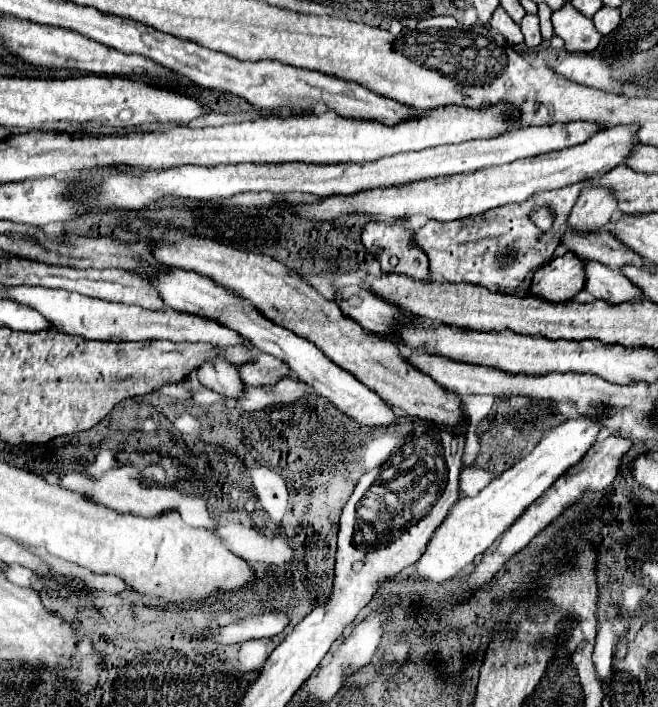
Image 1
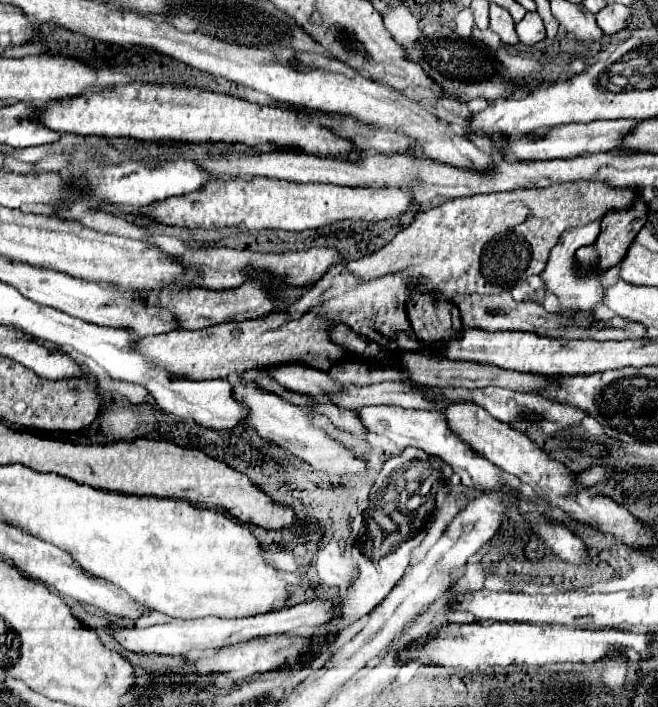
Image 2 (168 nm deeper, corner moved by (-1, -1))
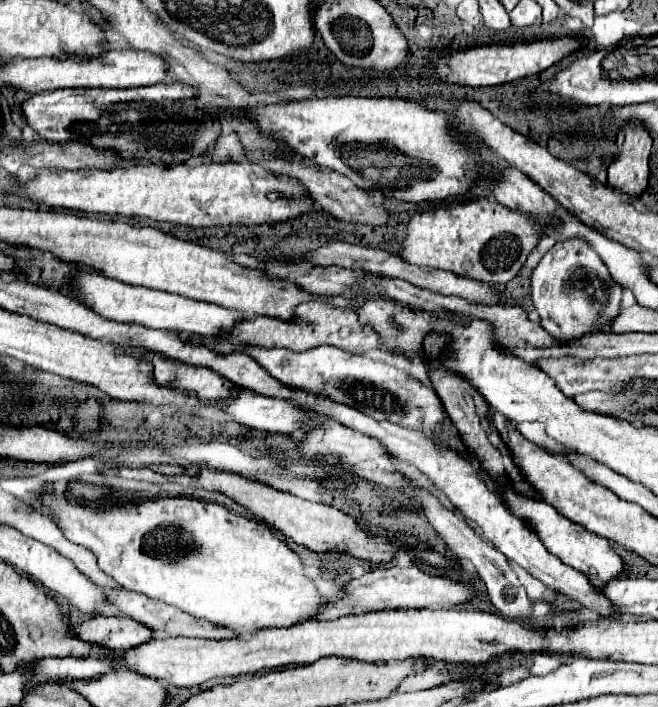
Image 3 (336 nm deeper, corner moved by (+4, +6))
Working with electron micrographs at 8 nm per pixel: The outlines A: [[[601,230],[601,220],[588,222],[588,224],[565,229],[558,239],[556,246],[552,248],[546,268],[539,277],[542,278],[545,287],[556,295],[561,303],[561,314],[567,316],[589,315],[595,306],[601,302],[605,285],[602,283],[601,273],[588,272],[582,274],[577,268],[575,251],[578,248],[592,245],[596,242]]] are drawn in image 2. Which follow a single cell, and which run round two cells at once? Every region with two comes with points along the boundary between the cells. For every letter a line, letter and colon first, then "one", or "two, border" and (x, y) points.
A: one

